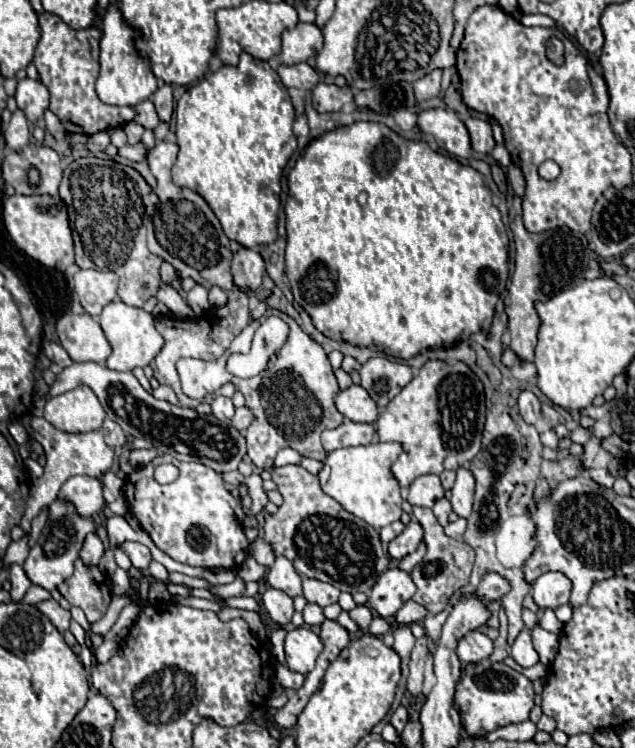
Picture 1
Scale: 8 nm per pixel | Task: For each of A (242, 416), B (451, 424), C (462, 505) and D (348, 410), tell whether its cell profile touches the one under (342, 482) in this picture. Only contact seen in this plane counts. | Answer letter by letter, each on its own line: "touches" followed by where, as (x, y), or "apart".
A: apart
B: touches (394, 461)
C: apart
D: apart

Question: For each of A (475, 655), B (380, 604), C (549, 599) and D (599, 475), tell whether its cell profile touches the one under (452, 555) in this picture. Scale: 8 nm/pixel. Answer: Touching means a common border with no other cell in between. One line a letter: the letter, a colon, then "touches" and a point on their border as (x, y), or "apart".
A: apart
B: touches (414, 584)
C: apart
D: apart

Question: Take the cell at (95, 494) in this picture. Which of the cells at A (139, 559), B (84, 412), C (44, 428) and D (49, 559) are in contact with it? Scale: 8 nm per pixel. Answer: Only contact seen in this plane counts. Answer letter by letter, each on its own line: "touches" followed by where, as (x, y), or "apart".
A: apart
B: apart
C: touches (76, 475)
D: touches (75, 506)

